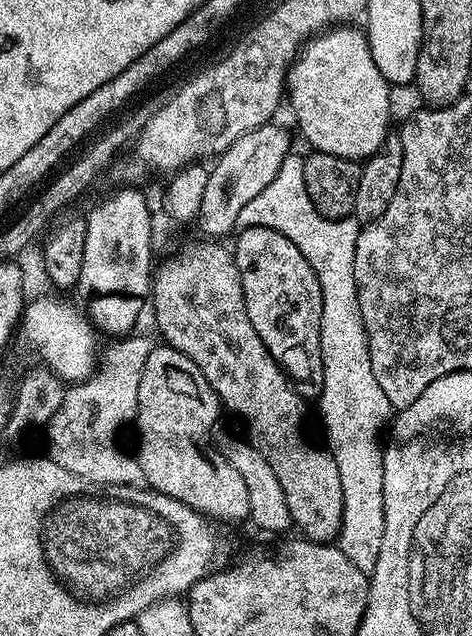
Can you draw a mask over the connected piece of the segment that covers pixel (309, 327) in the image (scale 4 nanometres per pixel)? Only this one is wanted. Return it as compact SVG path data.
M255 226L240 229L236 236L237 245L232 245L231 251L239 270L243 298L247 306L247 318L251 318L251 326L259 330L259 338L263 338L263 346L267 346L277 365L293 381L299 395L306 398L320 397L323 386L323 350L321 349L323 294L315 270L311 270L307 258L299 254L299 246L295 246L291 238L279 234L279 230Z

